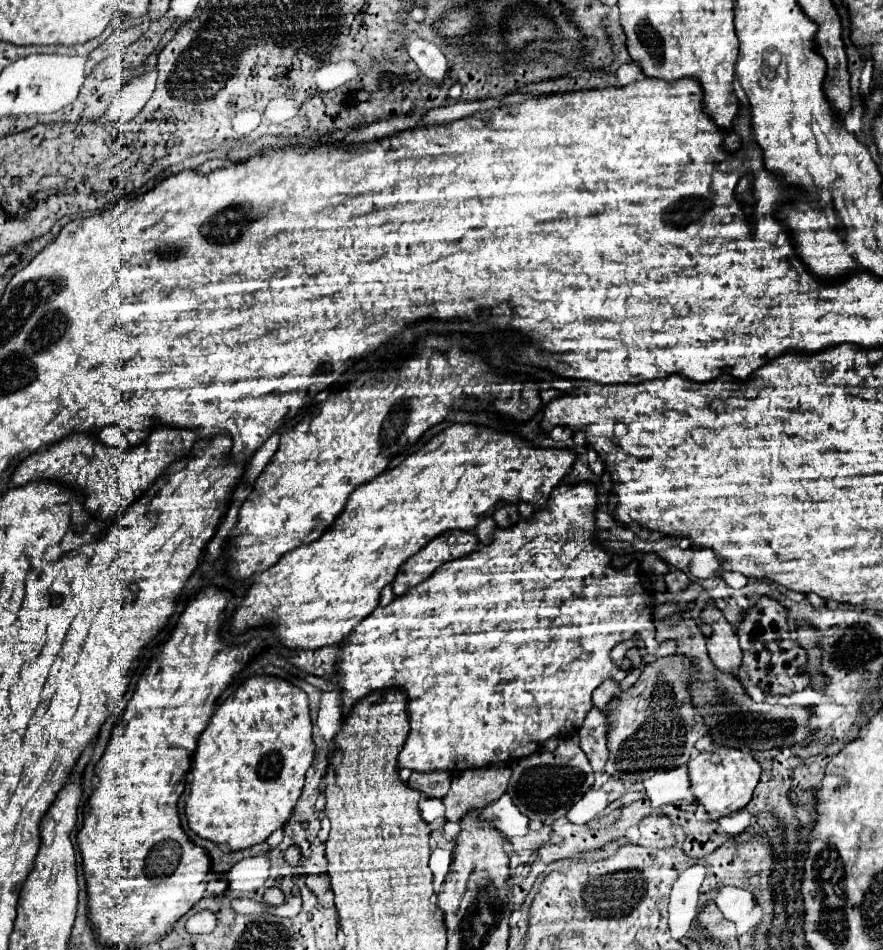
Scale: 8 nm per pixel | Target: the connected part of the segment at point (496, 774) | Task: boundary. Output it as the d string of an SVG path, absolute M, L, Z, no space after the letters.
M508 764L468 768L464 772L456 772L452 778L452 788L444 798L446 820L458 822L470 810L484 808L486 804L498 800L506 792L508 778Z

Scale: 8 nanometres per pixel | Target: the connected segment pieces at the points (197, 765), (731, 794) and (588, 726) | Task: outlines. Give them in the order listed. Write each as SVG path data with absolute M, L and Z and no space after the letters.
M268 674L250 676L218 706L198 738L190 770L190 796L186 800L190 830L216 844L228 844L230 850L244 850L264 842L290 818L300 798L306 770L312 766L314 750L306 692L284 678Z
M718 746L710 752L700 752L696 758L688 762L688 774L690 774L694 796L706 808L712 820L718 820L720 816L728 816L744 808L752 798L760 772L762 768L758 760L750 754L750 750L736 750L736 748L724 748L724 746Z
M592 708L578 734L580 748L588 756L594 772L602 772L608 762L608 714Z

